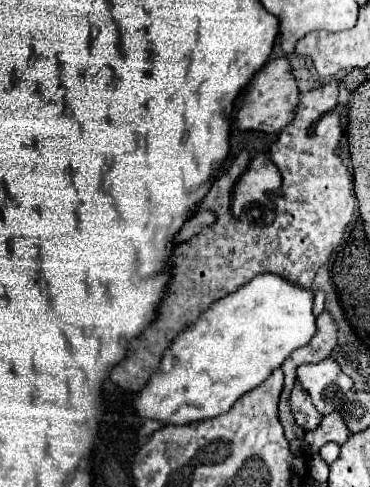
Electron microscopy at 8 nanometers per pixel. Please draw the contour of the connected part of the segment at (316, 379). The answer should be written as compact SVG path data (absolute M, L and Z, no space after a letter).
M333 359L299 365L297 381L307 391L321 415L337 411L343 405L343 395L349 393L353 387L351 379L341 371L341 367Z

